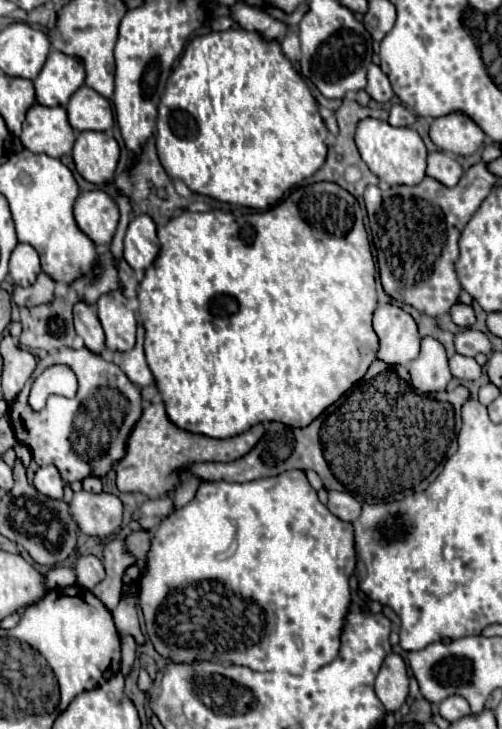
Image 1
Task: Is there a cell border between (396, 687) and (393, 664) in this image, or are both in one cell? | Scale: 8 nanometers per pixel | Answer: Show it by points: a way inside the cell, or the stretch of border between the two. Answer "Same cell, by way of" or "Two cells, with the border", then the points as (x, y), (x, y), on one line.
Same cell, by way of (396, 677)

